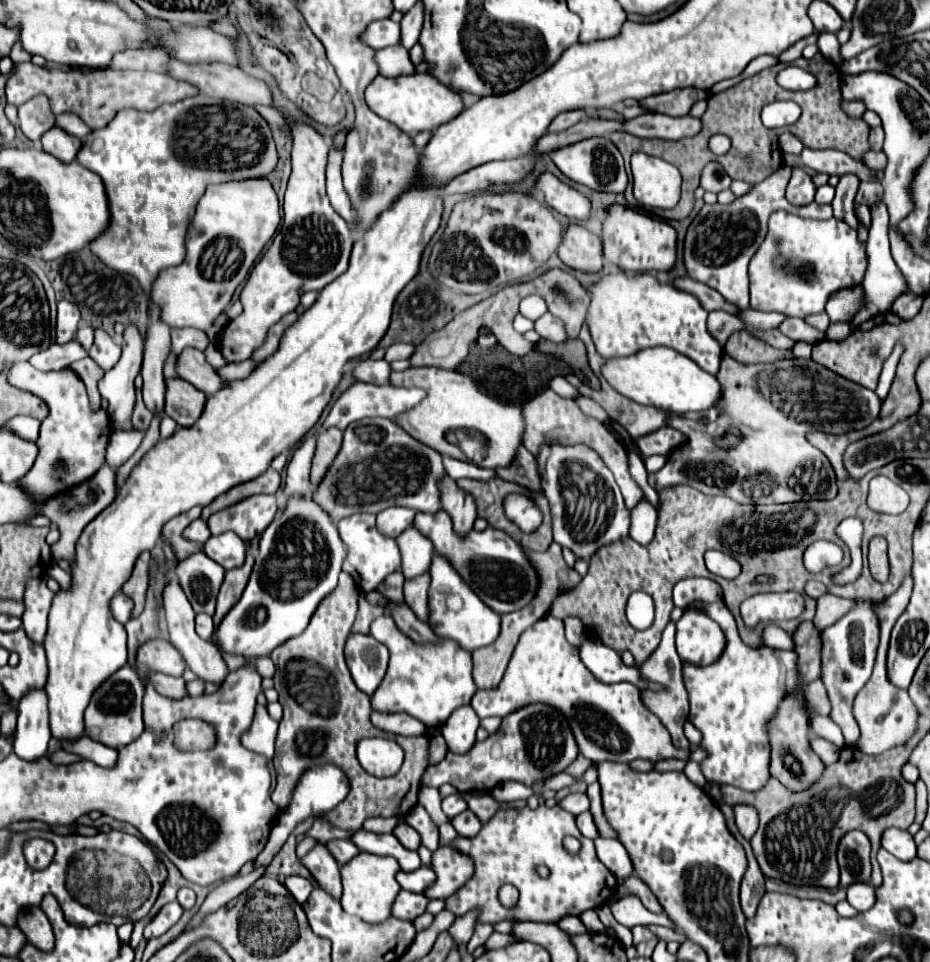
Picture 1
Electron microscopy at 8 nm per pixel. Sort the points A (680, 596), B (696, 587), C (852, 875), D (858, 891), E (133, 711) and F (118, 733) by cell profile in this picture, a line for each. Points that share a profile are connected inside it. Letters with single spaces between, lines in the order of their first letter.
A B
C
D
E F

